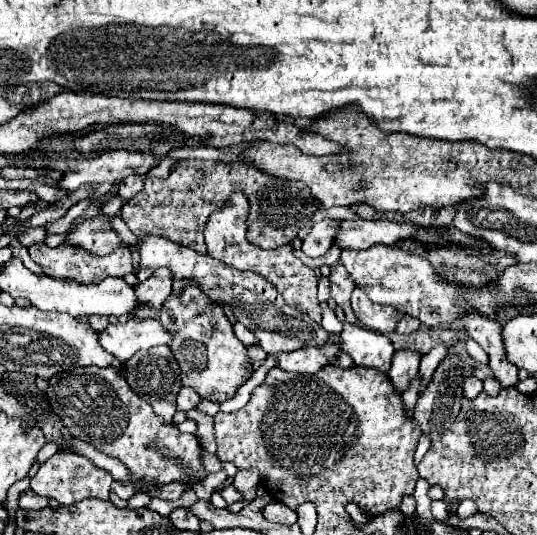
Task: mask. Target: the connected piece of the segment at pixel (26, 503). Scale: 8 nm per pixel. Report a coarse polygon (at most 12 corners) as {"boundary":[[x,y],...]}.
{"boundary":[[30,489],[20,495],[20,509],[44,509],[48,497]]}

